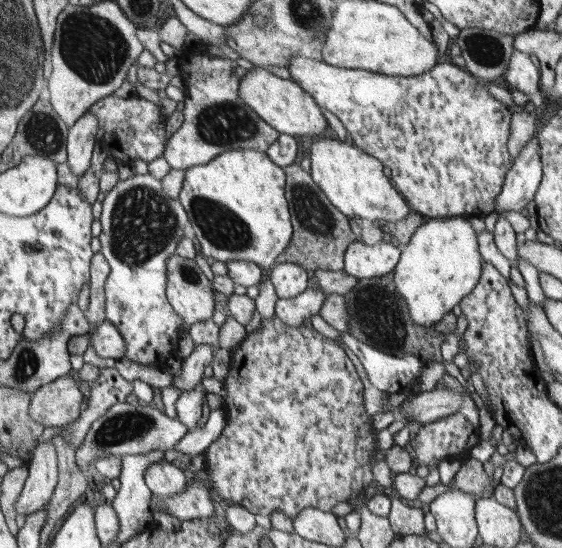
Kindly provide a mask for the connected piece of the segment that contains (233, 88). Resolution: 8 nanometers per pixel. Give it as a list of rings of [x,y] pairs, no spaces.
[[[205,41],[185,47],[175,56],[180,75],[187,86],[183,109],[183,125],[169,139],[163,157],[171,169],[185,171],[214,160],[230,150],[266,150],[279,138],[279,132],[264,122],[239,98],[239,78],[233,76],[238,65],[229,58],[214,56],[205,50]]]

